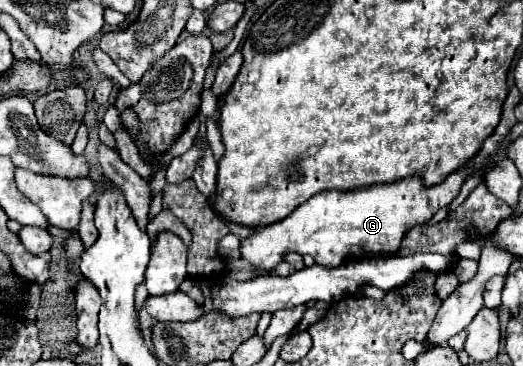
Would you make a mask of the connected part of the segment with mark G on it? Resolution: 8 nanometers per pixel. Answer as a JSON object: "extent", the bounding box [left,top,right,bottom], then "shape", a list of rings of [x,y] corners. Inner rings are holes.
{"extent":[242,165,476,271],"shape":[[[466,165],[450,173],[438,185],[426,185],[418,173],[386,185],[372,185],[354,191],[330,191],[318,193],[300,205],[286,221],[258,229],[258,233],[242,241],[242,259],[250,261],[258,269],[272,271],[288,253],[312,255],[318,265],[338,267],[357,251],[357,257],[374,253],[396,255],[404,235],[418,223],[426,223],[442,207],[448,207],[460,193],[462,183],[476,171],[474,165]]]}

